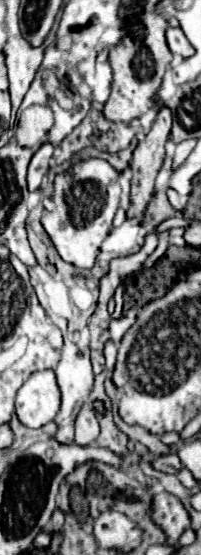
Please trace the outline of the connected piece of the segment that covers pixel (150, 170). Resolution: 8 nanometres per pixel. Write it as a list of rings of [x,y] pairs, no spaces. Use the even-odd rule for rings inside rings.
[[[160,108],[156,124],[148,132],[146,140],[138,144],[138,148],[134,150],[132,162],[130,162],[134,178],[132,178],[130,208],[126,216],[138,218],[142,224],[146,218],[146,208],[154,194],[154,180],[164,162],[164,144],[168,140],[170,128],[172,128],[172,114],[170,110]]]

